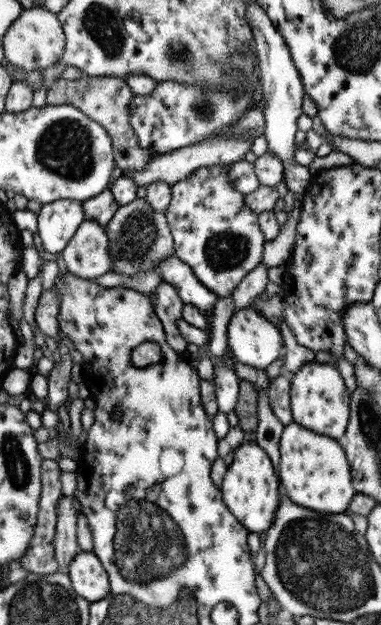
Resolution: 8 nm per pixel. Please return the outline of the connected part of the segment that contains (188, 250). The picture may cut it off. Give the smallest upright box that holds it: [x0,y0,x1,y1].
[164,165,264,297]

